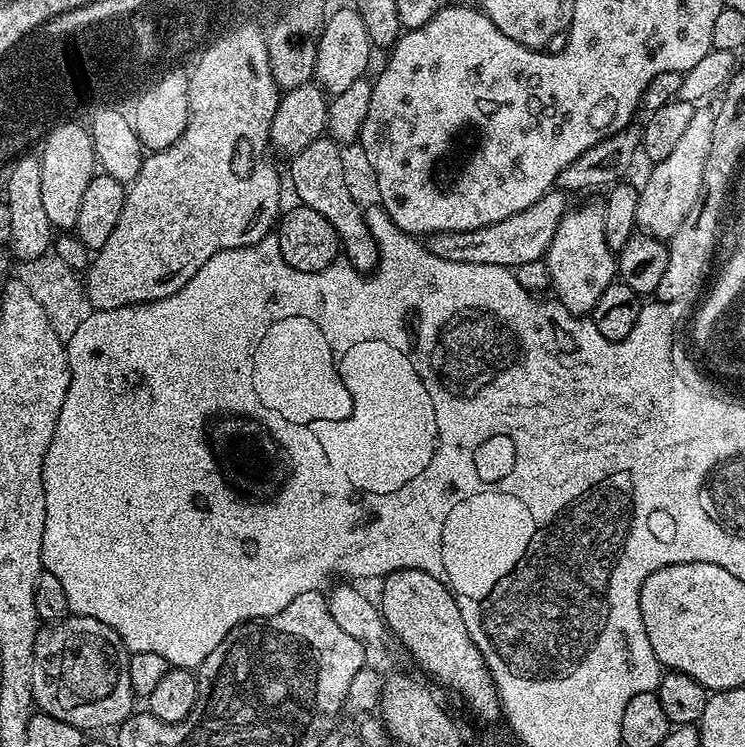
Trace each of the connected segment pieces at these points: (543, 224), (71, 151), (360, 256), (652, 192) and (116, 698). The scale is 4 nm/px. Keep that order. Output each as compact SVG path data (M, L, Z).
M553 190L538 198L534 206L504 218L502 222L486 226L478 232L433 232L427 237L426 247L438 258L454 262L474 262L503 268L516 269L522 262L544 260L548 254L550 242L554 242L554 232L558 222L562 222L564 213L569 211L569 197L563 191Z
M60 124L48 132L44 149L38 152L42 166L42 206L53 229L72 230L78 222L78 209L82 207L82 194L97 175L98 165L91 131L80 124Z
M328 134L320 136L310 146L291 157L292 188L303 207L318 210L330 226L340 236L343 255L347 263L358 272L365 274L375 273L380 263L380 245L377 244L373 229L368 229L364 221L365 209L354 202L350 191L346 188L346 178L343 177L343 164L340 157L341 145L336 143Z
M700 106L695 109L693 118L683 131L679 143L675 144L675 149L666 158L653 163L652 173L647 179L646 186L639 190L638 214L636 223L641 233L654 236L657 240L669 241L674 234L678 234L678 226L686 219L686 214L694 210L694 206L701 203L700 192L702 190L702 174L706 170L706 154L710 154L710 142L712 141L712 131L714 130L714 112L708 106Z
M70 614L64 620L45 623L34 642L33 705L81 730L115 729L134 711L129 655L122 638L98 618Z

